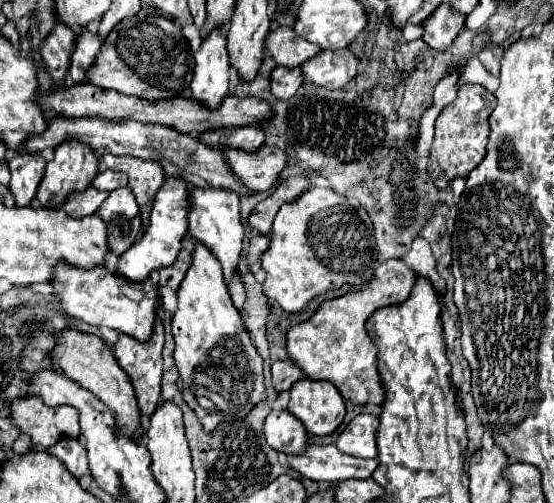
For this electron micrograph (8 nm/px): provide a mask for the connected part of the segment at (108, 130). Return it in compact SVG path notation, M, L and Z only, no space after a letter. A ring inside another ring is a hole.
M51 117L47 119L47 129L43 133L31 135L23 149L27 151L37 151L51 159L51 151L63 143L65 139L77 139L95 149L97 155L103 155L107 149L113 155L125 155L125 157L139 157L147 161L157 161L161 163L165 177L171 179L183 179L191 185L197 187L223 187L229 191L235 191L239 195L249 195L235 177L231 177L231 171L227 169L227 163L223 161L223 155L217 149L211 149L203 145L197 137L193 135L183 135L171 127L165 125L149 125L149 123L139 123L139 121L109 121L103 117Z

